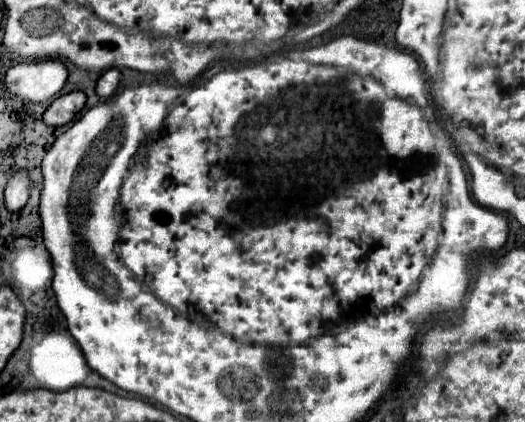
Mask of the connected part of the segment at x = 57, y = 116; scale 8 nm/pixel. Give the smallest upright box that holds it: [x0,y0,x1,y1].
[44,92,86,128]

